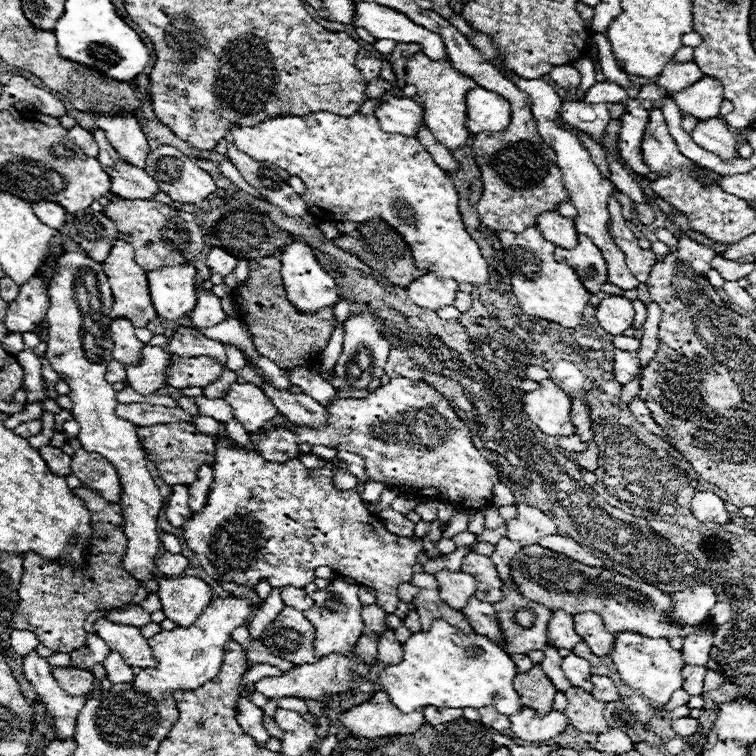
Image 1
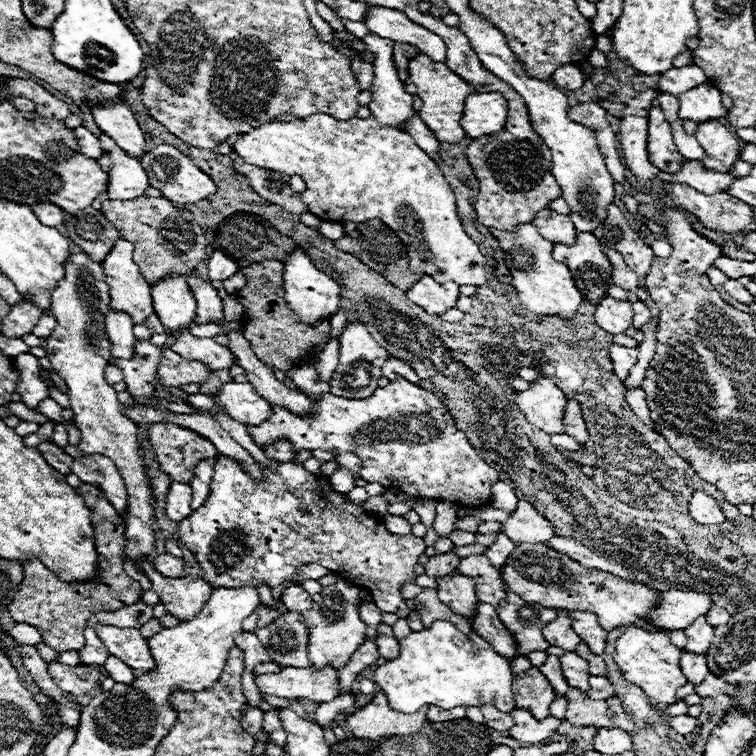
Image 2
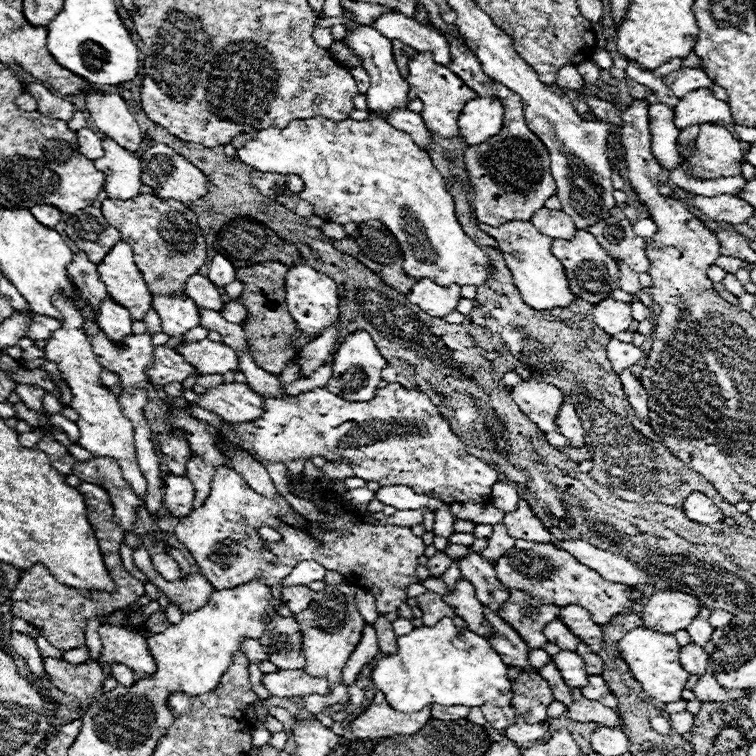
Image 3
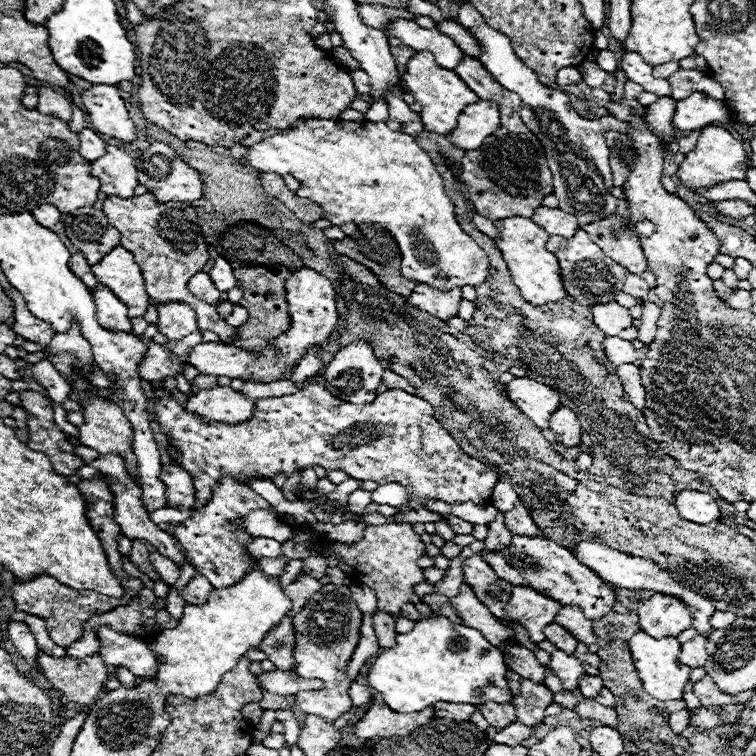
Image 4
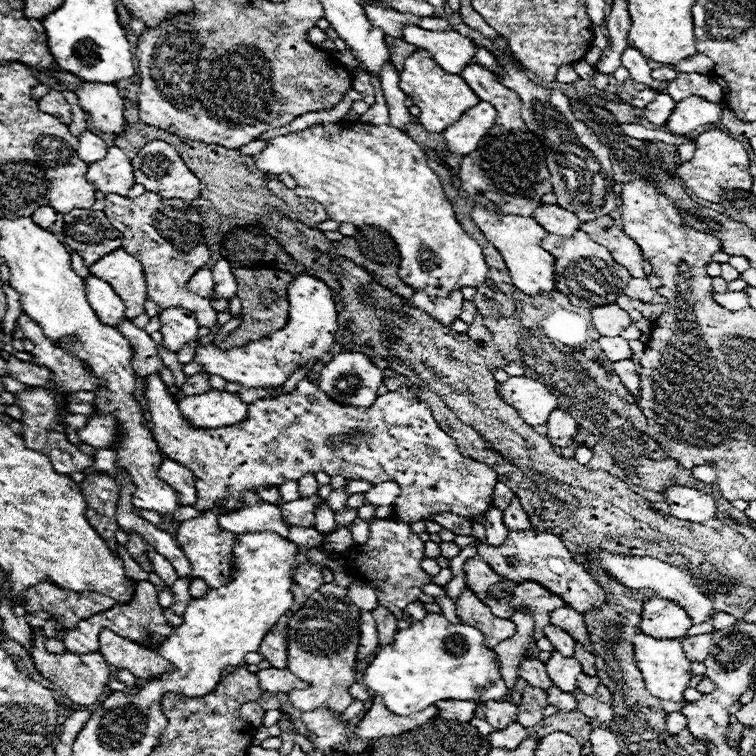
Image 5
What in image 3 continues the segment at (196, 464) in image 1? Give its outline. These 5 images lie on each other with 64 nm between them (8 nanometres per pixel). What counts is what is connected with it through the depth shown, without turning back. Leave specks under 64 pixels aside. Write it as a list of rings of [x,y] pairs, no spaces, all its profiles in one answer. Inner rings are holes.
[[[176,432],[158,434],[158,442],[160,442],[160,452],[162,452],[162,458],[164,458],[168,470],[172,474],[180,474],[180,476],[186,474],[186,460],[190,458],[188,442]]]

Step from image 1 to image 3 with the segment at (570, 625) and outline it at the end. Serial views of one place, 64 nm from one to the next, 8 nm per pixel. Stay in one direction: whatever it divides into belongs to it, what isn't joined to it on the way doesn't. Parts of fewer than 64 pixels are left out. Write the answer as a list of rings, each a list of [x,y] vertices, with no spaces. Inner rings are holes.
[[[558,618],[544,628],[544,636],[546,636],[548,642],[552,642],[560,650],[568,650],[568,652],[574,652],[576,650],[576,644],[580,642]]]

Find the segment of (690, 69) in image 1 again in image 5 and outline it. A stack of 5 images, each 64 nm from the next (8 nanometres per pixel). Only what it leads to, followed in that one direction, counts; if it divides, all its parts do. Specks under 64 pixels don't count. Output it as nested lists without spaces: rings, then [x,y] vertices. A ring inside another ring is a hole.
[[[678,72],[678,76],[668,82],[668,94],[676,102],[686,100],[690,96],[702,96],[704,100],[712,100],[712,102],[720,102],[724,98],[722,88],[710,76],[682,74],[682,72]]]

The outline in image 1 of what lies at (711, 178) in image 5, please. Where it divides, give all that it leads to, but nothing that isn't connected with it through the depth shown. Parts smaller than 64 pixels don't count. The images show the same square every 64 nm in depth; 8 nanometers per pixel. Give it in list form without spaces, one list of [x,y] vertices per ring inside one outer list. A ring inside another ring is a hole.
[[[720,118],[700,120],[692,130],[692,138],[698,146],[716,154],[724,162],[738,156],[738,142],[734,140],[734,134]]]

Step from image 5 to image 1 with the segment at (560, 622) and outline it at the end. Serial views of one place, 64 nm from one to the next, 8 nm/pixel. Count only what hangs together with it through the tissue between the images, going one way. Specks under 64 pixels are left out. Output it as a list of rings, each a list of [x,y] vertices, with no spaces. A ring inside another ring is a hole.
[[[594,612],[574,614],[574,628],[596,656],[604,656],[610,652],[614,644],[614,634],[610,634],[604,628],[602,618],[598,614]]]

